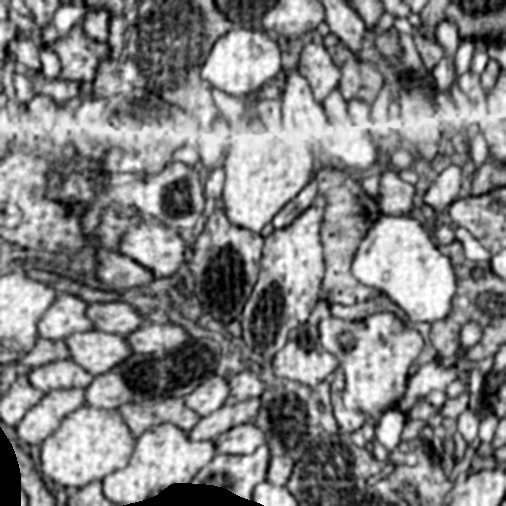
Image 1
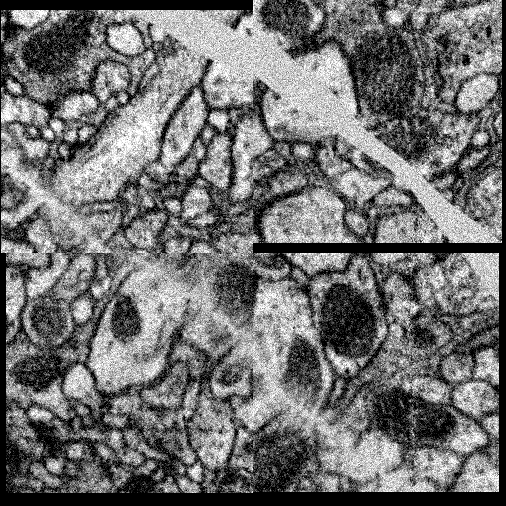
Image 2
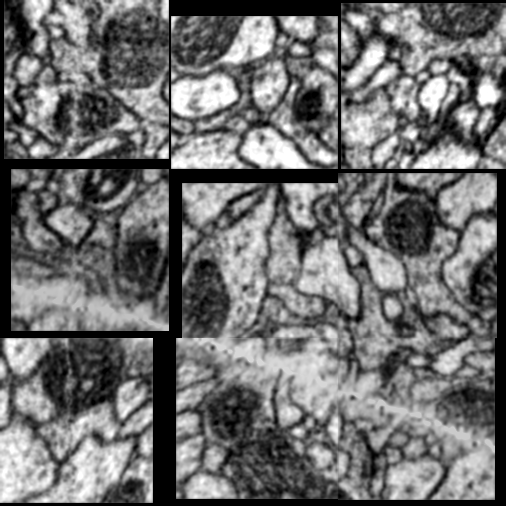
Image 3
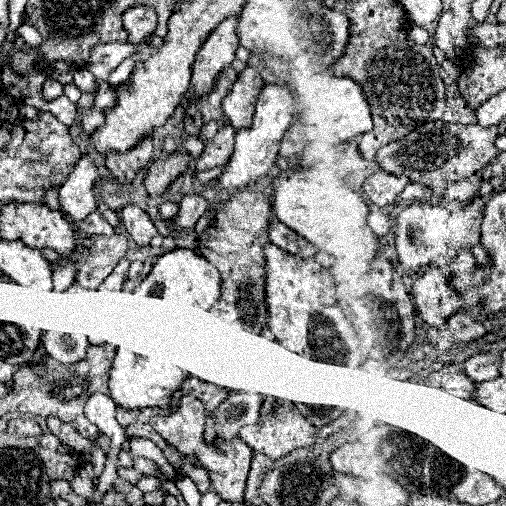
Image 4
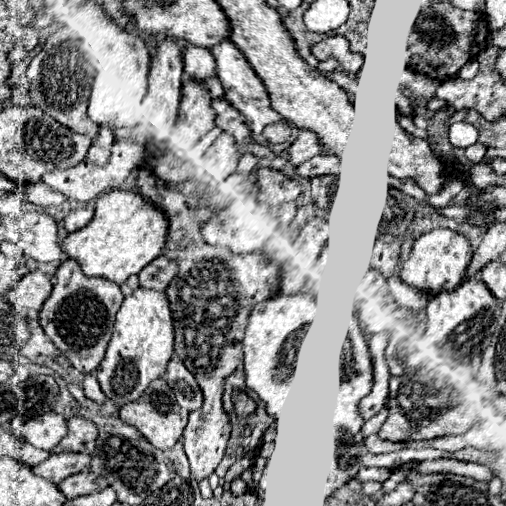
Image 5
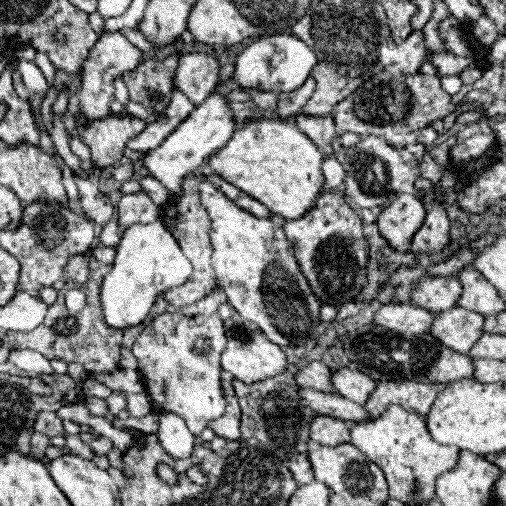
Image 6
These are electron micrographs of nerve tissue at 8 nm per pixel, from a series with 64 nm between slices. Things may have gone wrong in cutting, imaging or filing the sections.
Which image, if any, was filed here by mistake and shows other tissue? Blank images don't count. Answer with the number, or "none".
none

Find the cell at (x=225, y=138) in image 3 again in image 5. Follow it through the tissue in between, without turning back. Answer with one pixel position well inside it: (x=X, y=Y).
(x=126, y=234)

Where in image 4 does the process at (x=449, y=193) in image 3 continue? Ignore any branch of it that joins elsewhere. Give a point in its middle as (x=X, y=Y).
(x=39, y=227)

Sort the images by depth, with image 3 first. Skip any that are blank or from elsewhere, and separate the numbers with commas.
3, 6, 1, 4, 2, 5

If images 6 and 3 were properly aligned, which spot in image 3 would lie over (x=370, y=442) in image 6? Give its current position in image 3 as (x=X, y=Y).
(x=111, y=473)

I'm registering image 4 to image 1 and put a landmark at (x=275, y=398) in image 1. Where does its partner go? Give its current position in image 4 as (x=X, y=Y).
(x=309, y=465)

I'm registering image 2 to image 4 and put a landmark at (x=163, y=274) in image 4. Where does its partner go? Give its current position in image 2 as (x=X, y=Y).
(x=134, y=288)

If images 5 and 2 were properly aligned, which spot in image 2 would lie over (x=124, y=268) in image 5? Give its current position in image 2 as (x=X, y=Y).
(x=308, y=263)

